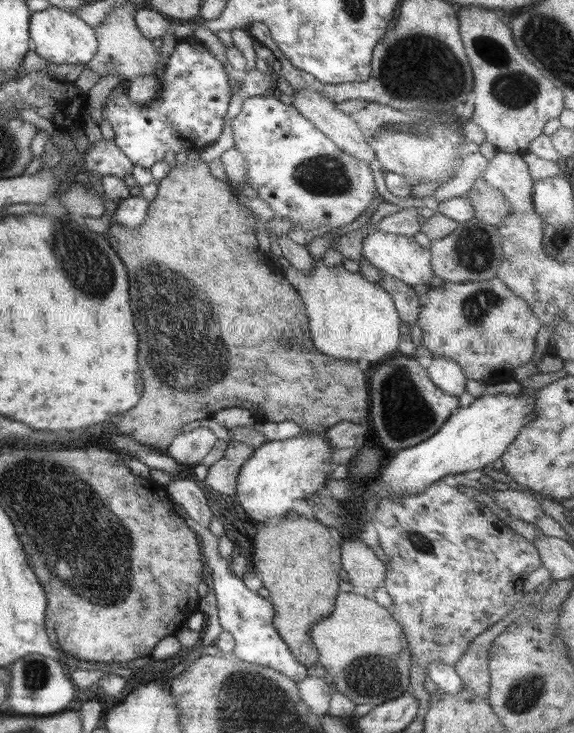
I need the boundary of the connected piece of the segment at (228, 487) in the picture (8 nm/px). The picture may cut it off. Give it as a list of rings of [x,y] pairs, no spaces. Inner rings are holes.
[[[232,441],[227,446],[224,456],[208,467],[205,482],[213,491],[232,497],[235,495],[235,482],[240,467],[251,457],[254,447]]]

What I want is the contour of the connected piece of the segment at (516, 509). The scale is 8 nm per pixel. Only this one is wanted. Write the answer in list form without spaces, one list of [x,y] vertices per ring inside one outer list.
[[[509,488],[495,491],[494,498],[500,508],[529,523],[534,523],[538,516],[545,513],[539,498],[530,491]]]

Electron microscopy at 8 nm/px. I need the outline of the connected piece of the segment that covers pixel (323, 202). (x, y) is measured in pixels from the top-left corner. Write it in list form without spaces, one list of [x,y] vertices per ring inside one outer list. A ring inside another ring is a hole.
[[[266,96],[244,97],[241,113],[233,119],[234,146],[247,162],[247,184],[275,212],[276,218],[291,220],[296,228],[312,230],[321,226],[340,228],[354,222],[378,196],[370,167],[359,158],[340,150],[310,120],[293,105],[287,106],[276,98]]]

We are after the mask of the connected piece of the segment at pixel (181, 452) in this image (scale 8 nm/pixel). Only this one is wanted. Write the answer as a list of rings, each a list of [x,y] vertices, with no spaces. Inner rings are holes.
[[[198,427],[176,435],[166,454],[186,466],[194,466],[202,462],[216,441],[216,434],[211,429]]]

